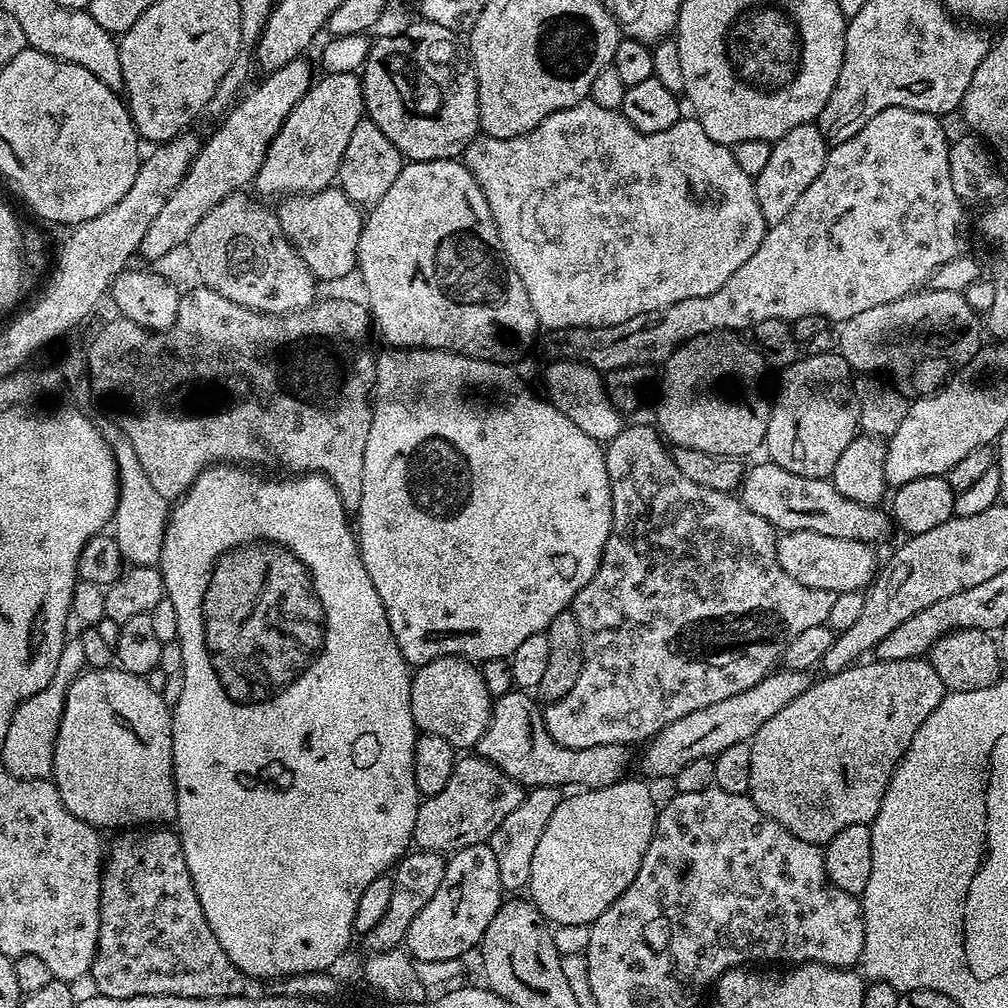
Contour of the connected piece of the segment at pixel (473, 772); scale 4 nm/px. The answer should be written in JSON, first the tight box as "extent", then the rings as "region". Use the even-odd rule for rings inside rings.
{"extent":[412,754,525,854],"region":[[[464,754],[459,757],[454,766],[454,774],[450,774],[450,782],[446,782],[443,790],[438,790],[438,794],[425,796],[421,799],[416,809],[416,821],[412,831],[412,839],[417,849],[426,852],[439,852],[441,854],[451,854],[459,852],[466,846],[485,843],[502,826],[502,818],[514,810],[524,801],[525,789],[514,778],[507,776],[496,764],[485,760],[479,754]]]}

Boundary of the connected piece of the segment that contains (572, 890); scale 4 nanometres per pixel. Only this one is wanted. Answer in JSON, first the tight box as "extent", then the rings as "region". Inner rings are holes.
{"extent":[527,778,658,925],"region":[[[625,778],[618,784],[605,788],[589,788],[577,791],[577,796],[561,799],[559,806],[550,814],[542,839],[534,849],[534,862],[530,865],[527,895],[545,921],[553,925],[591,925],[613,902],[634,882],[638,866],[652,841],[656,829],[658,804],[652,801],[652,792],[643,784],[645,781]]]}

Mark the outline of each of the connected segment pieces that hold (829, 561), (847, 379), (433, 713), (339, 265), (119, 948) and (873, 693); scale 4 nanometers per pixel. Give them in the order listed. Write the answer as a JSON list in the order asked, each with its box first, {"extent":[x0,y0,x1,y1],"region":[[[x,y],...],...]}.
[{"extent":[776,530,878,594],"region":[[[814,530],[785,532],[776,540],[776,553],[782,570],[786,570],[794,582],[802,582],[802,586],[810,586],[814,590],[837,594],[859,592],[871,585],[878,572],[878,563],[872,550],[874,548],[871,543],[832,538],[815,533]]]},{"extent":[763,352,860,479],"region":[[[836,352],[805,355],[803,358],[783,369],[780,389],[771,401],[772,417],[766,430],[763,447],[768,448],[767,459],[793,474],[806,478],[822,479],[831,477],[834,466],[838,466],[838,458],[842,458],[842,450],[850,446],[850,442],[858,434],[860,427],[860,402],[857,389],[852,389],[851,376],[853,369],[848,367],[844,357]]]},{"extent":[410,654,494,750],"region":[[[457,654],[455,656],[440,656],[428,664],[419,665],[412,676],[412,689],[410,690],[410,706],[412,717],[417,729],[421,733],[438,738],[446,738],[452,747],[457,750],[475,749],[476,743],[487,730],[492,717],[494,697],[486,688],[486,682],[482,678],[479,667],[473,661]]]},{"extent":[275,186,364,281],"region":[[[338,186],[319,192],[285,195],[279,202],[280,208],[275,209],[275,214],[280,220],[280,229],[317,281],[340,280],[354,272],[364,229],[361,205],[353,202]]]},{"extent":[90,826,246,998],"region":[[[156,826],[151,830],[124,830],[109,843],[106,848],[106,859],[102,865],[100,877],[100,921],[98,922],[98,938],[96,953],[92,962],[90,980],[96,983],[95,991],[106,998],[138,998],[139,996],[181,996],[182,998],[218,998],[219,996],[245,995],[246,977],[240,969],[230,962],[226,950],[214,938],[214,930],[206,922],[206,914],[198,902],[198,894],[192,885],[190,870],[186,866],[184,851],[180,845],[180,837],[175,831],[164,826]]]},{"extent":[747,658,946,846],"region":[[[917,658],[915,660],[895,660],[894,662],[876,660],[871,662],[872,664],[864,663],[860,662],[851,668],[843,668],[840,672],[825,675],[823,677],[825,680],[817,679],[801,696],[794,698],[794,702],[790,702],[790,706],[778,710],[778,714],[774,714],[774,718],[770,718],[770,722],[766,722],[766,726],[762,726],[762,730],[758,730],[750,741],[752,753],[750,754],[750,786],[747,795],[752,797],[754,806],[758,806],[758,810],[762,810],[762,814],[766,814],[786,830],[790,830],[790,834],[817,846],[827,844],[834,838],[834,834],[846,830],[846,826],[871,825],[873,818],[882,806],[882,798],[886,794],[897,762],[904,757],[904,752],[910,746],[918,726],[922,726],[922,722],[926,722],[928,715],[935,710],[938,702],[942,702],[942,698],[946,695],[942,678],[938,678],[934,666],[927,659]]]}]

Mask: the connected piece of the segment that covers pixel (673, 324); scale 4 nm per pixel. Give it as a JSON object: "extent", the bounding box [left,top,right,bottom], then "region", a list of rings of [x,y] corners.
{"extent":[556,108,964,374],"region":[[[887,108],[882,110],[882,114],[874,114],[854,138],[846,138],[846,142],[829,147],[828,157],[822,166],[822,174],[810,182],[806,194],[798,198],[794,205],[794,210],[782,218],[782,222],[771,225],[765,231],[762,242],[730,278],[714,294],[706,294],[698,298],[682,298],[682,302],[674,302],[670,306],[662,306],[658,310],[650,310],[646,314],[638,314],[638,318],[626,318],[626,322],[618,322],[614,326],[602,326],[601,328],[565,328],[557,331],[556,348],[560,351],[559,355],[565,360],[579,360],[589,364],[601,374],[611,374],[618,368],[638,366],[639,364],[653,364],[660,366],[667,361],[669,356],[676,353],[681,346],[688,340],[693,340],[695,336],[704,336],[708,332],[722,332],[725,330],[740,330],[736,328],[751,329],[752,325],[758,322],[766,322],[766,318],[778,318],[789,322],[802,318],[803,316],[822,316],[825,321],[843,322],[854,318],[854,314],[862,314],[862,310],[874,310],[874,306],[889,304],[895,300],[900,300],[921,287],[920,284],[929,279],[935,268],[942,266],[942,262],[950,262],[954,257],[961,255],[960,248],[960,223],[964,220],[964,208],[962,198],[954,192],[954,185],[950,176],[950,158],[948,151],[950,147],[950,137],[944,133],[941,117],[931,116],[929,112],[915,112],[909,108]]]}

